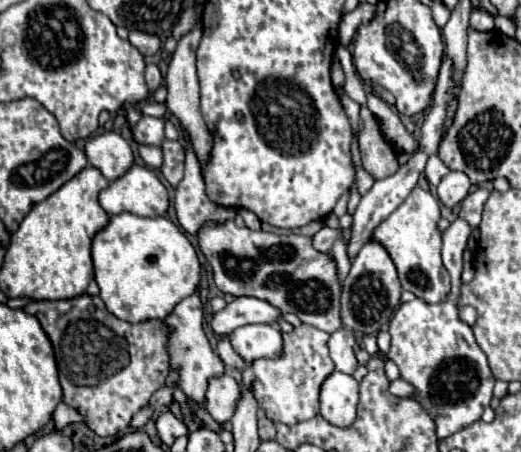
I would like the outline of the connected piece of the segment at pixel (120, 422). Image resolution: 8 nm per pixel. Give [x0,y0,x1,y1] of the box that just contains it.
[25,294,171,436]

